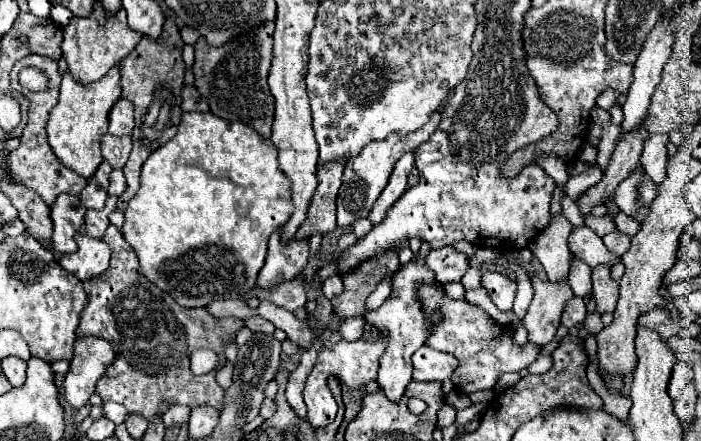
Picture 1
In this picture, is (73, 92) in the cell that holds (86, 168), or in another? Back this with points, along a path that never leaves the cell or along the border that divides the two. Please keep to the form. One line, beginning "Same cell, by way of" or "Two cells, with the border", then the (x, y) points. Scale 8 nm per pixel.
Same cell, by way of (82, 130)

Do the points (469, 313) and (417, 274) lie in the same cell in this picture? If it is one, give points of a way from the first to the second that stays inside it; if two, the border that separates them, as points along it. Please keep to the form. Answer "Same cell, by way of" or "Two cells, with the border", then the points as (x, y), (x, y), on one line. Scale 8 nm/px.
Two cells, with the border (422, 302), (418, 296), (419, 285), (437, 286), (438, 288), (442, 289)

